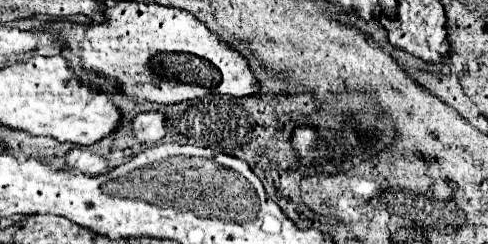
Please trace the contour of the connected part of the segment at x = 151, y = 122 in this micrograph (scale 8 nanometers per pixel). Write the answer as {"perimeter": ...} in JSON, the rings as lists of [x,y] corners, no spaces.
{"perimeter":[[[161,111],[137,115],[133,119],[133,133],[143,143],[157,143],[167,133],[167,115]]]}

